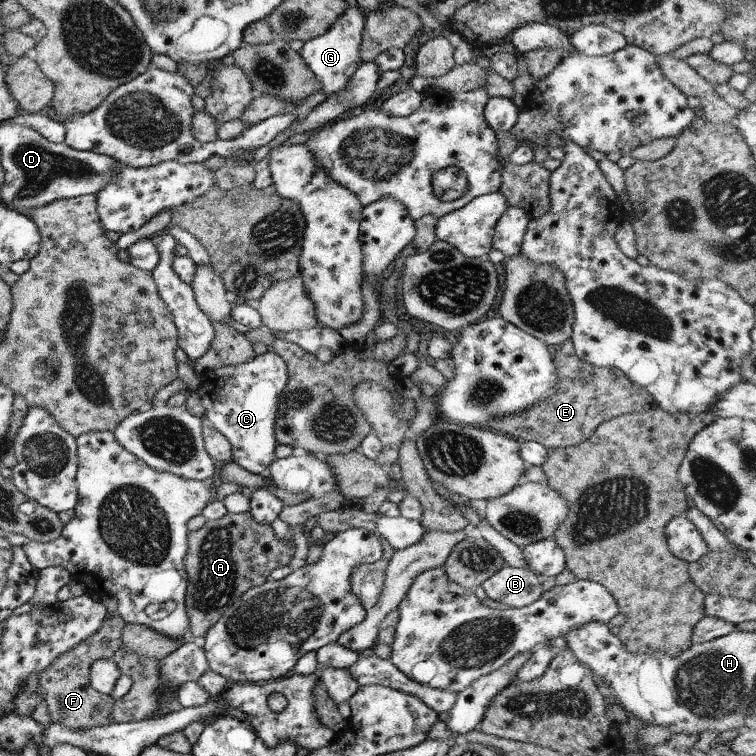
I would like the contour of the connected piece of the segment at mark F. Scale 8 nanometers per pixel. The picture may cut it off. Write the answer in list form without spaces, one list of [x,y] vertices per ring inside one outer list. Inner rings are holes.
[[[114,612],[109,618],[103,618],[101,626],[89,638],[75,644],[65,654],[57,654],[55,660],[37,675],[38,691],[52,723],[59,724],[71,730],[102,727],[111,722],[110,713],[114,699],[98,693],[89,682],[89,666],[99,659],[111,659],[113,653],[120,647],[121,628],[124,619]]]

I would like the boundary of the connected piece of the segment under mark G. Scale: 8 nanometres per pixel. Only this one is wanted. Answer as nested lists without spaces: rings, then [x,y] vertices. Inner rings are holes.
[[[358,7],[345,8],[345,12],[327,28],[327,32],[303,43],[299,53],[305,66],[311,70],[322,86],[325,98],[329,98],[333,92],[345,88],[353,72],[361,66],[361,32],[363,32],[364,14]]]

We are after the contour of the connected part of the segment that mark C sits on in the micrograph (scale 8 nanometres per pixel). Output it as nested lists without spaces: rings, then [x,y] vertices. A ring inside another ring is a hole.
[[[265,352],[265,354],[255,355],[250,361],[237,366],[219,366],[219,368],[211,369],[210,371],[201,371],[197,374],[199,384],[196,387],[196,393],[199,396],[201,406],[203,406],[204,417],[209,421],[209,426],[213,427],[217,432],[223,435],[223,438],[229,442],[231,447],[231,461],[235,462],[237,466],[251,472],[251,474],[265,475],[265,471],[274,459],[273,449],[276,447],[276,440],[274,439],[274,420],[277,414],[277,405],[279,402],[279,396],[281,391],[285,388],[287,382],[287,367],[285,362],[281,360],[281,357],[277,353]]]

